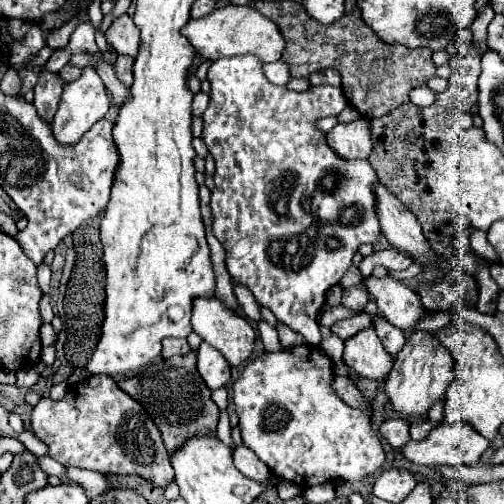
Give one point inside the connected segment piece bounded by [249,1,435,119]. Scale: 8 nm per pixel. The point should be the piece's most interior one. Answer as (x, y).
(377, 78)

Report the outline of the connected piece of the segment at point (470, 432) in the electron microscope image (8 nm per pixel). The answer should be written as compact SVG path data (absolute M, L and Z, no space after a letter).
M453 423L453 425L437 425L431 429L431 433L427 435L427 439L415 443L415 441L409 441L409 445L405 445L401 449L401 453L417 463L417 465L427 465L427 467L441 467L441 465L475 465L481 457L481 453L489 447L489 441L479 435L469 423Z

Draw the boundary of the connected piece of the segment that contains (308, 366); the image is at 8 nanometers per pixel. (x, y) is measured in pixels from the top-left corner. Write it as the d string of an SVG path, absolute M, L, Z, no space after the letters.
M299 345L299 347L293 347L293 349L285 349L281 353L263 353L263 355L259 355L257 359L253 359L245 367L245 371L241 373L241 377L233 383L233 403L235 403L235 413L239 417L239 429L241 429L243 445L247 445L271 469L273 475L277 475L283 481L295 483L297 487L307 487L307 485L313 487L313 485L321 485L325 481L333 483L337 479L343 479L343 481L361 481L365 475L375 473L386 460L384 449L381 447L381 441L379 441L377 433L371 429L369 417L363 411L345 405L335 395L335 391L331 389L331 381L333 381L333 365L331 365L331 359L321 349L317 349L317 347L311 349L311 345Z

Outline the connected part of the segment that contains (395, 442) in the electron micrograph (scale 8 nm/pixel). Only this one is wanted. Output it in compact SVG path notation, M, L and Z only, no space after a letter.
M387 419L379 427L381 437L395 449L399 451L411 437L409 437L409 423L405 419Z

